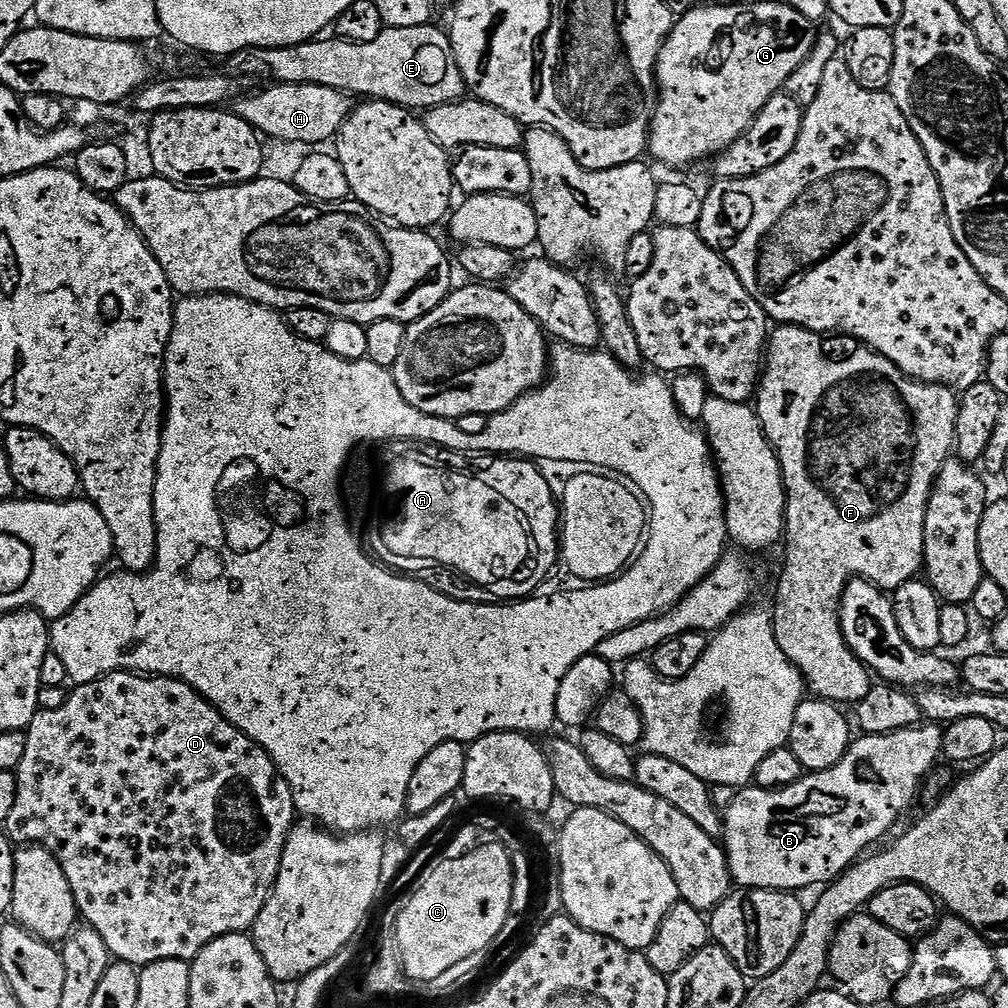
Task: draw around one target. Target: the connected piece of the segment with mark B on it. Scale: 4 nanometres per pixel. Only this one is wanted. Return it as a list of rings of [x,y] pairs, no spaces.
[[[931,722],[915,728],[894,730],[884,736],[861,735],[848,745],[848,753],[825,772],[809,772],[798,782],[778,790],[745,786],[736,793],[734,802],[723,809],[722,847],[728,857],[728,869],[737,889],[765,888],[775,892],[795,893],[796,888],[811,884],[827,886],[851,868],[896,823],[920,792],[920,783],[932,772],[942,756],[944,728]]]

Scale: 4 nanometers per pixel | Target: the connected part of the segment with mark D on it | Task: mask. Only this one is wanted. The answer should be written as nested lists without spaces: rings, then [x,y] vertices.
[[[111,672],[89,684],[75,685],[58,710],[37,712],[26,735],[26,754],[22,754],[22,762],[15,771],[18,798],[14,798],[14,807],[10,810],[10,818],[6,818],[2,825],[3,831],[7,832],[13,845],[45,848],[58,858],[58,866],[62,866],[70,882],[83,923],[91,924],[98,934],[102,934],[109,957],[137,969],[163,960],[191,962],[206,945],[214,942],[214,938],[235,932],[247,933],[255,926],[280,873],[280,859],[288,834],[297,823],[296,803],[286,778],[282,778],[270,754],[266,754],[266,750],[262,750],[262,746],[255,744],[242,730],[235,728],[213,704],[202,698],[202,694],[179,678]]]

